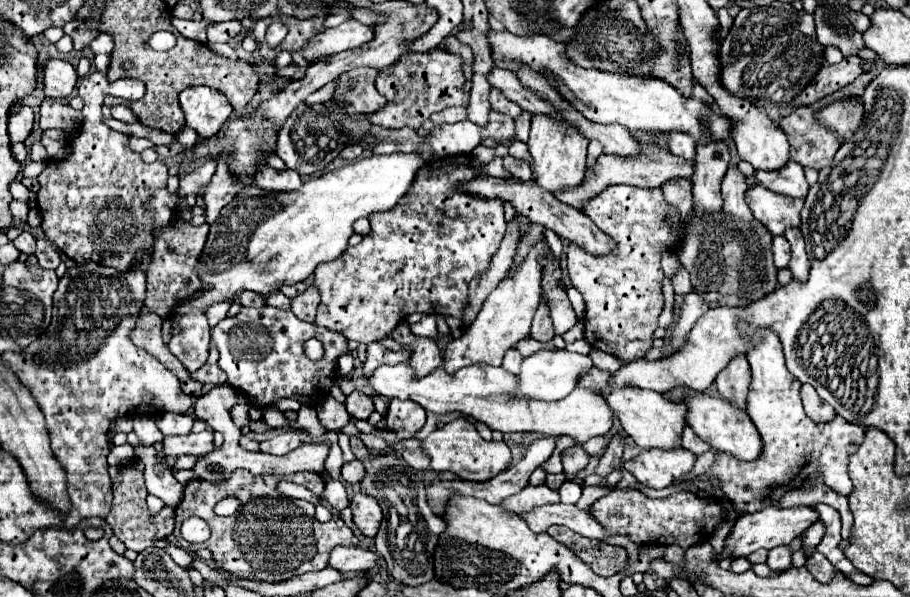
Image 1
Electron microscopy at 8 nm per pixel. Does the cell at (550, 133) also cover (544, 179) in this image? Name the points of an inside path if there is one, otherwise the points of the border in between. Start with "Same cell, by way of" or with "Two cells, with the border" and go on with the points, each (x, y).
Same cell, by way of (552, 170)

